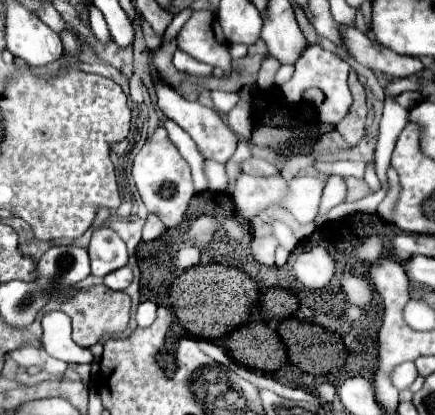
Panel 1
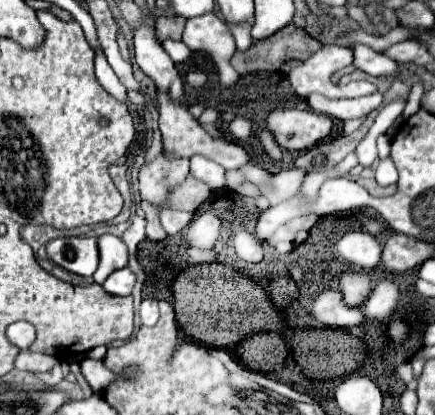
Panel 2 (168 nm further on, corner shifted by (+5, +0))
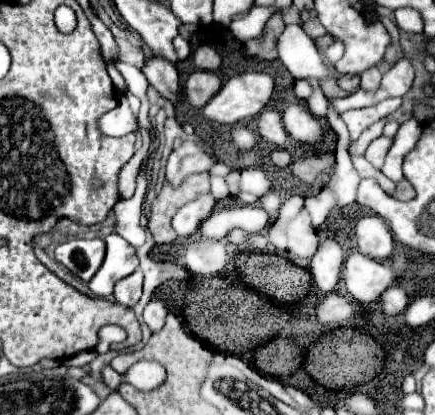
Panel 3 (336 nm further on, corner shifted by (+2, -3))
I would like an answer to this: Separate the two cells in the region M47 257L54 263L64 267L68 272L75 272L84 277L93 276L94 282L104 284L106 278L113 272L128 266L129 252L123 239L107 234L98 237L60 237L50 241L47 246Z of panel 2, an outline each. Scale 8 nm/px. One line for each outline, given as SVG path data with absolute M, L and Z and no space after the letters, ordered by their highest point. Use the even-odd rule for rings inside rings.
M107 234L98 237L99 264L93 274L94 282L104 284L113 272L128 266L129 252L123 239Z
M60 237L50 241L47 257L84 277L93 276L99 264L99 251L96 237Z

